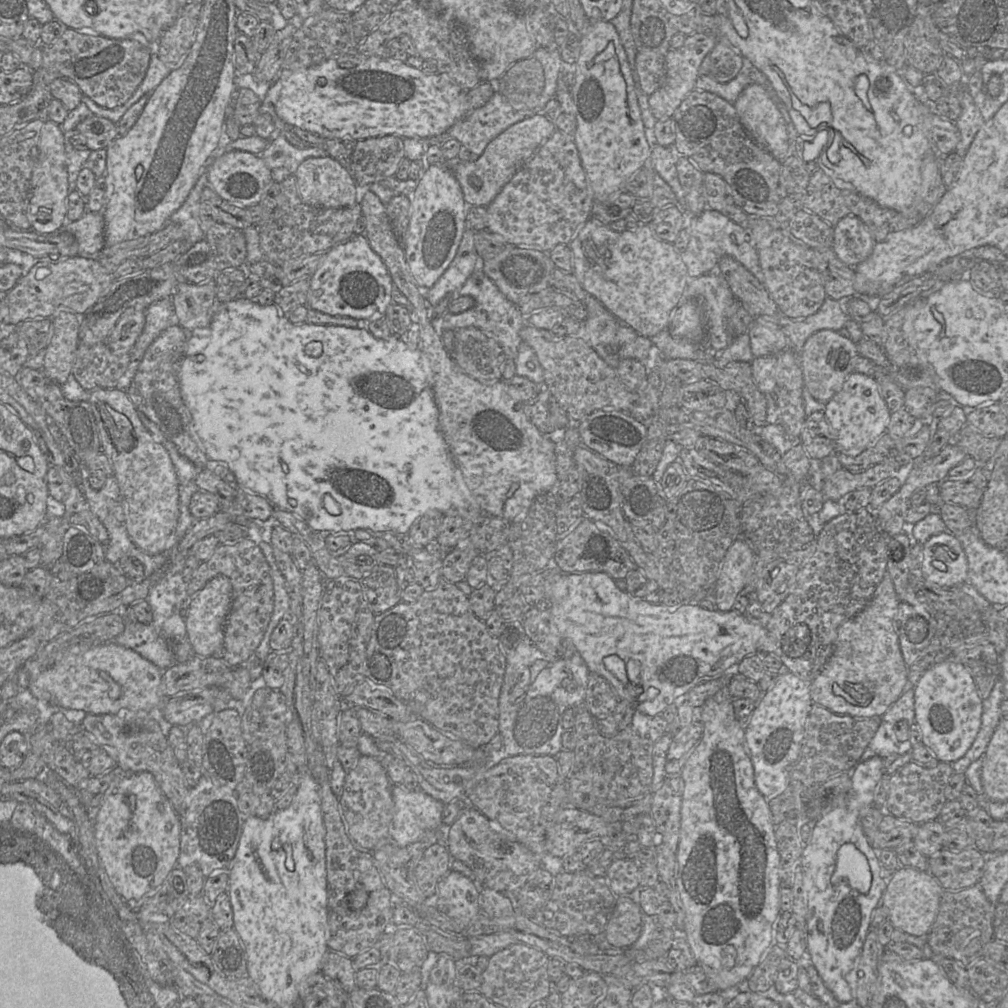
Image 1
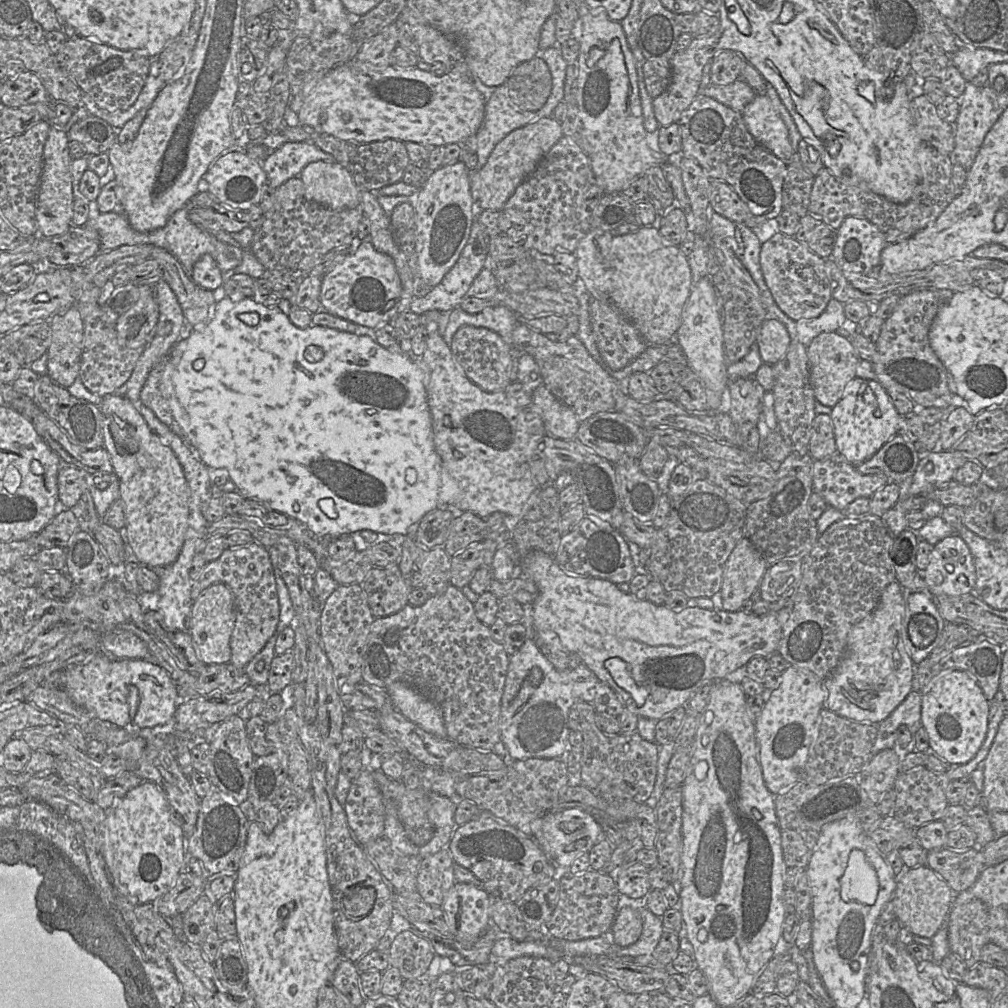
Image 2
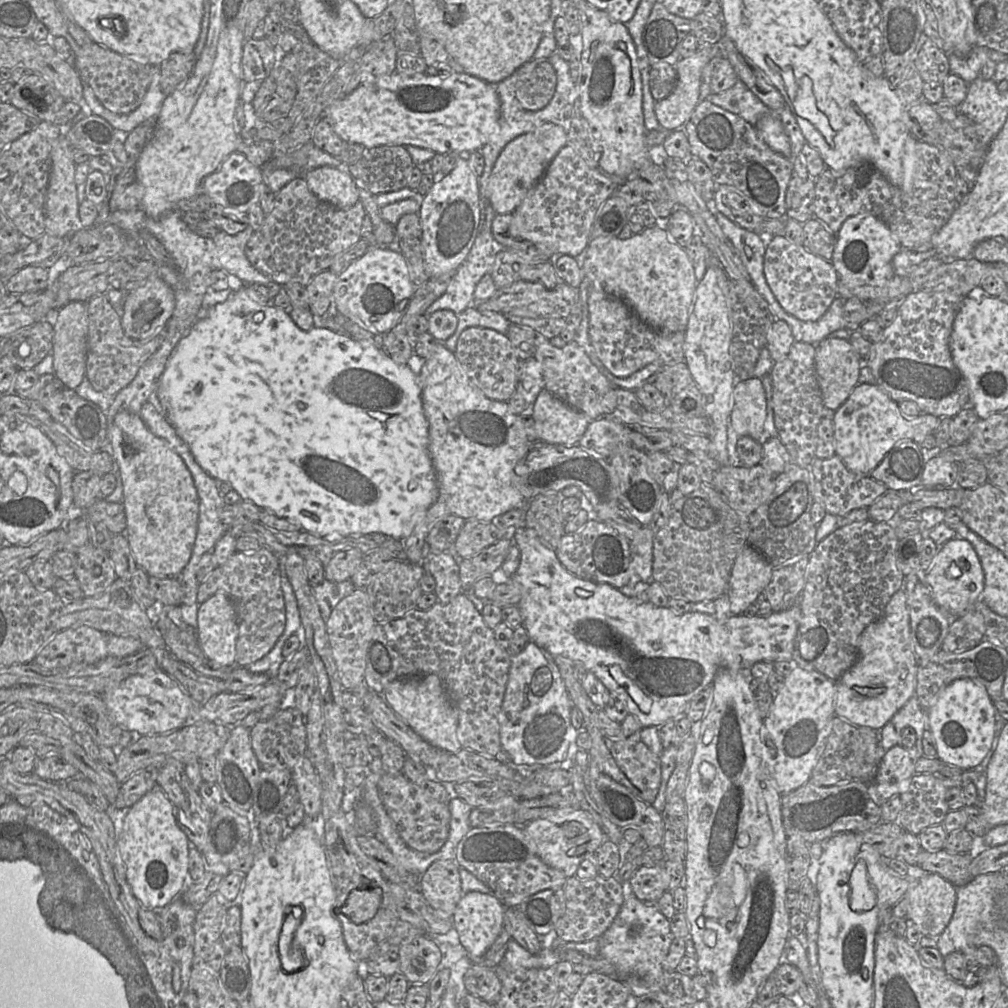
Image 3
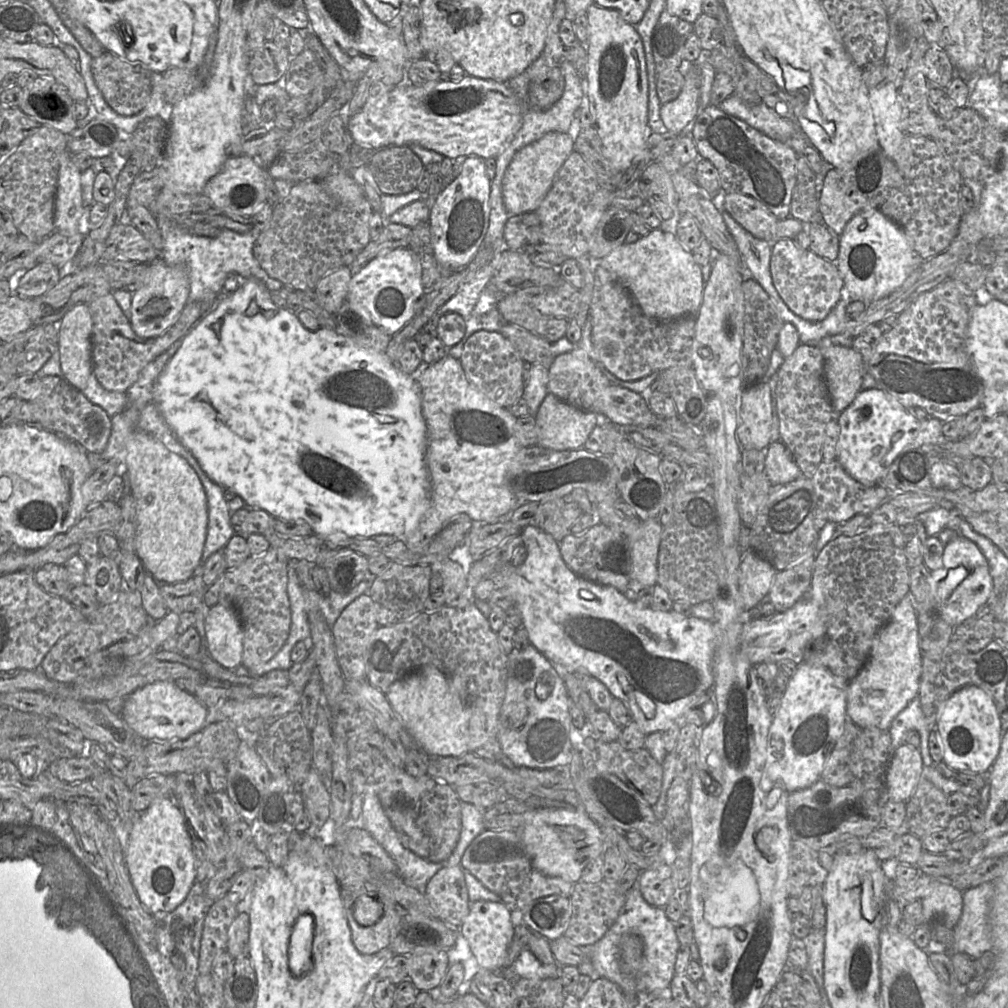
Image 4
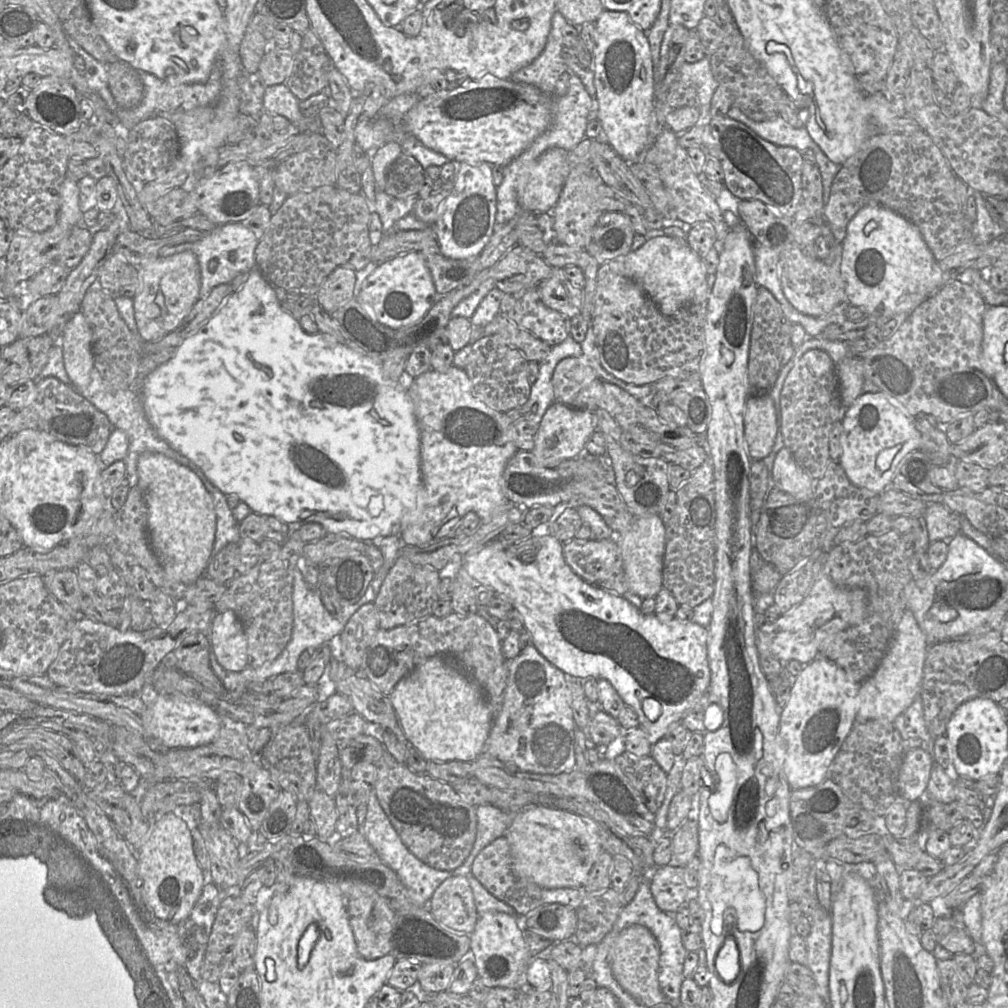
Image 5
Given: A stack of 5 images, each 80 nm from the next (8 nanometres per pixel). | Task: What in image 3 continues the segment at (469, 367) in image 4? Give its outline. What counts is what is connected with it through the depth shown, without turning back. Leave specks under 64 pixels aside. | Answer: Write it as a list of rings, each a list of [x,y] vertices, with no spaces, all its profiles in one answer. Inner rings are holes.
[[[466,328],[457,340],[454,355],[472,383],[489,399],[507,402],[515,393],[519,358],[506,335],[488,328]]]

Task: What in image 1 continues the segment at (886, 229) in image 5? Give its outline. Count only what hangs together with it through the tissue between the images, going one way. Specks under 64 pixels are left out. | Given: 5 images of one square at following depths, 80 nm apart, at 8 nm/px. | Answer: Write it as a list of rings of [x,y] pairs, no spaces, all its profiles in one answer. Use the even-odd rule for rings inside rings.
[[[854,215],[844,216],[833,227],[832,250],[845,265],[855,268],[866,260],[876,243],[867,226]]]

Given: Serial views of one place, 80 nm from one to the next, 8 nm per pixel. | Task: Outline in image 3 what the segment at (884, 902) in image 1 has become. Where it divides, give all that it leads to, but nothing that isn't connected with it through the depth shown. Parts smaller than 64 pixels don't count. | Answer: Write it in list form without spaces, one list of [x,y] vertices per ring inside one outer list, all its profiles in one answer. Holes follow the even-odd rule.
[[[924,873],[911,881],[904,897],[908,900],[906,919],[929,937],[938,937],[948,925],[954,913],[957,887],[936,873]]]

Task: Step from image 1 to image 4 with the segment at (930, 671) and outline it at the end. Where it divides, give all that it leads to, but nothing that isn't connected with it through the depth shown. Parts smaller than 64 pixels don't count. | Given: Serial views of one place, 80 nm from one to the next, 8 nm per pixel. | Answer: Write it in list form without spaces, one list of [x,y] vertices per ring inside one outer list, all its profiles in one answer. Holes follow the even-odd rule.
[[[965,686],[942,705],[934,727],[943,742],[943,761],[954,771],[990,771],[1001,747],[1001,720],[994,699],[977,686]]]

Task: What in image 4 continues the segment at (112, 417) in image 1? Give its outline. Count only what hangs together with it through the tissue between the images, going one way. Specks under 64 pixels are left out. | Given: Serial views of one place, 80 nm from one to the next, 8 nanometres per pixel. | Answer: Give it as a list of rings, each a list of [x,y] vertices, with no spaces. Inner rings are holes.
[[[136,429],[126,443],[126,465],[136,508],[135,554],[158,583],[191,578],[202,565],[208,507],[203,485],[187,461]]]

